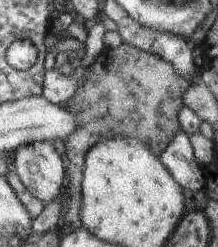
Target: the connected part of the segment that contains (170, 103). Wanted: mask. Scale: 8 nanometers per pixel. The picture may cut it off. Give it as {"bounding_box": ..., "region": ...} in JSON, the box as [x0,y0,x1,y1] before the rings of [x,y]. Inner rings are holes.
{"bounding_box":[62,42,190,231],"region":[[[127,42],[121,43],[121,45],[117,47],[103,47],[103,49],[98,53],[97,57],[93,60],[93,62],[86,67],[84,76],[77,82],[75,91],[64,101],[63,105],[68,112],[71,112],[74,115],[74,120],[76,121],[76,126],[73,128],[72,132],[69,132],[63,139],[65,146],[65,155],[69,160],[67,164],[67,168],[65,170],[65,175],[67,175],[68,188],[69,188],[69,197],[67,197],[67,212],[62,216],[62,221],[64,226],[67,227],[67,231],[78,230],[83,227],[80,220],[80,179],[82,178],[82,165],[84,164],[84,157],[86,151],[97,142],[101,140],[108,140],[109,138],[113,138],[115,136],[123,136],[130,139],[138,139],[141,140],[149,149],[150,152],[153,152],[156,156],[158,156],[167,146],[168,143],[174,138],[176,133],[180,132],[180,123],[178,120],[179,110],[183,107],[182,103],[182,91],[189,87],[190,82],[184,80],[180,74],[174,71],[172,68],[172,64],[169,62],[163,61],[154,55],[148,54],[147,52],[141,51],[132,45],[129,45]]]}

